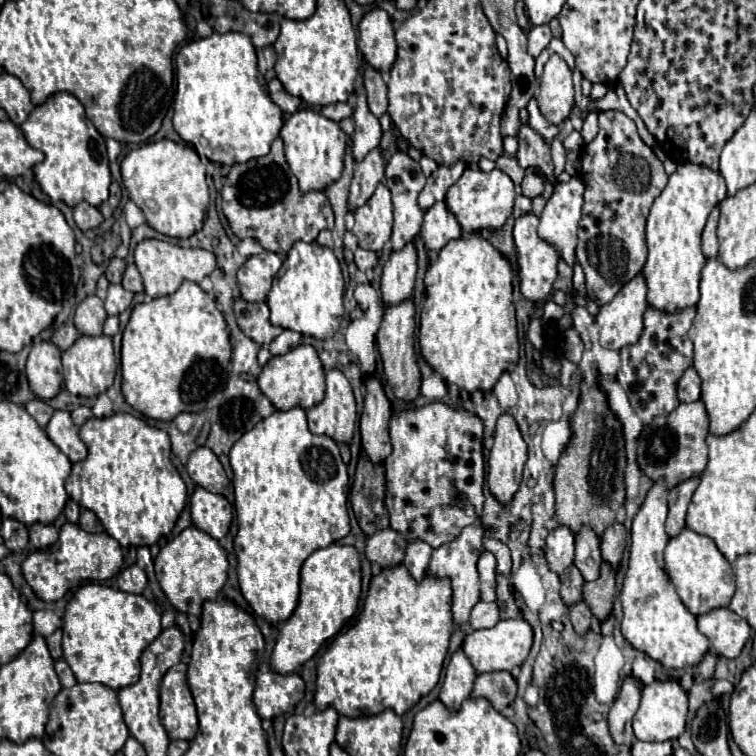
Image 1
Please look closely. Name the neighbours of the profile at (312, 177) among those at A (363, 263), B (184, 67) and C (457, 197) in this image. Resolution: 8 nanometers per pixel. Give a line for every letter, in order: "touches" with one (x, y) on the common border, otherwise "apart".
A: apart
B: touches (281, 126)
C: apart

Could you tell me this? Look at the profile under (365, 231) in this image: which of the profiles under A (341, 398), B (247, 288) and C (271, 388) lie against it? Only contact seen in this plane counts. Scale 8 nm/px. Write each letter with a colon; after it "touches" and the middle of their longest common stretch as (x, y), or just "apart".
A: apart
B: apart
C: apart

